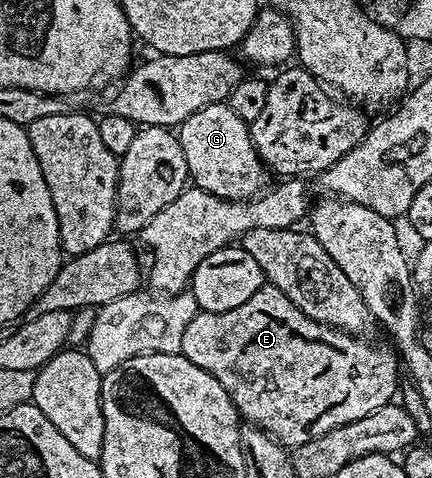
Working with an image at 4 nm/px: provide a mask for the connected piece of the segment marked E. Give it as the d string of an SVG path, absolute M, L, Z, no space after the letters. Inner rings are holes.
M266 285L260 287L251 297L247 297L247 301L243 301L243 305L239 305L239 309L227 309L227 313L211 313L210 311L199 310L191 323L187 325L187 329L183 331L180 354L185 355L187 361L191 361L191 365L199 365L199 369L211 373L211 377L215 377L215 381L219 381L219 385L223 385L227 397L231 397L238 416L246 424L253 424L261 428L266 434L278 440L281 446L292 449L311 441L315 437L323 437L323 433L331 433L331 429L339 429L351 421L359 421L359 417L367 417L367 413L375 413L375 409L387 405L398 394L398 356L388 346L386 346L387 348L377 348L372 347L367 342L369 341L364 338L354 337L339 328L329 327L327 324L312 320L306 313L301 312L283 292Z

